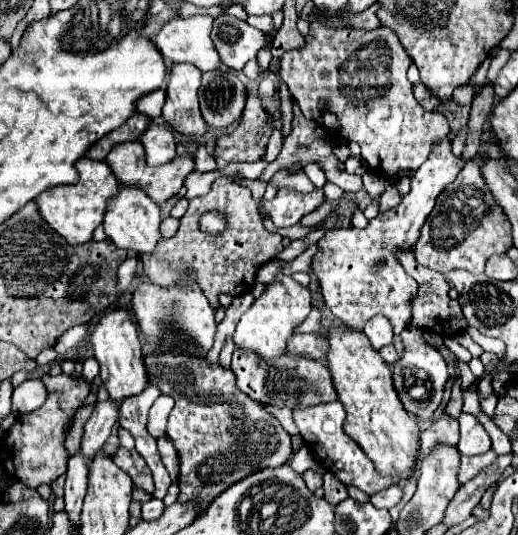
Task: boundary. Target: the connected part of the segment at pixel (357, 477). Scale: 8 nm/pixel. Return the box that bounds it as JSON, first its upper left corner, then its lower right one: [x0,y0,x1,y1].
[292,400,394,494]

